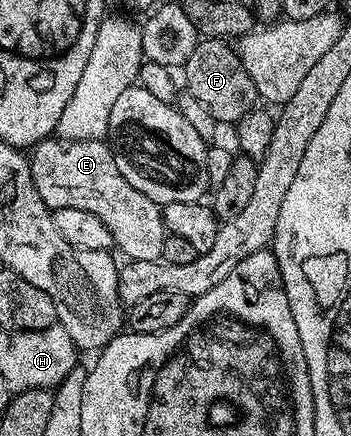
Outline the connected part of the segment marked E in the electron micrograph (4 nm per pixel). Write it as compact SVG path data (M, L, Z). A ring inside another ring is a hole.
M52 137L30 148L31 176L41 201L49 209L85 209L105 221L112 244L127 254L128 260L153 261L163 257L163 209L145 193L133 189L115 164L110 146L104 140L69 141Z

